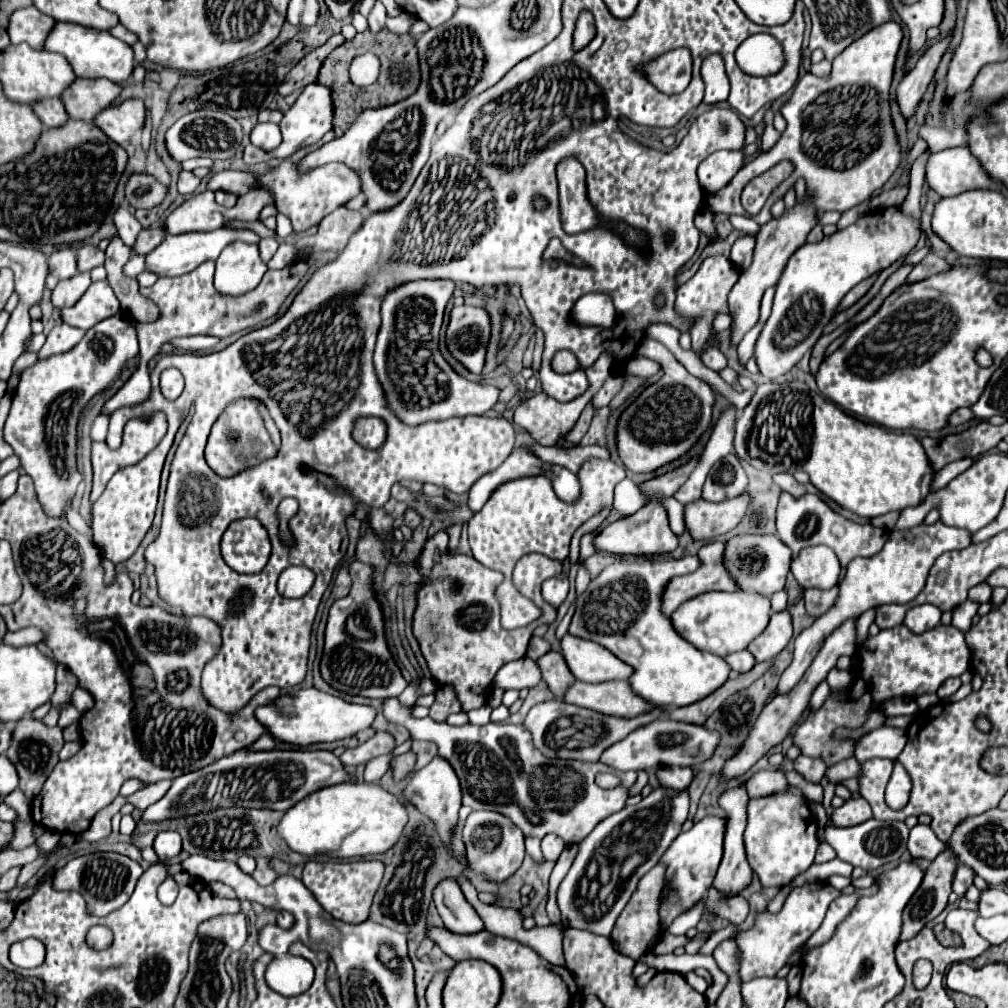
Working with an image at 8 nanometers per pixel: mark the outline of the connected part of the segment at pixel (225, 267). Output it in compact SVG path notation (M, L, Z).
M246 242L230 244L230 248L224 248L216 260L214 286L220 294L246 294L260 284L266 270L268 268L260 260L258 246Z

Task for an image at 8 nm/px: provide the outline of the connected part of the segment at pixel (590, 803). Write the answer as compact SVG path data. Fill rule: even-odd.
M388 698L384 702L384 716L388 722L404 726L412 738L432 740L438 744L438 754L452 764L452 768L456 770L456 774L460 778L462 796L464 796L466 806L470 806L472 810L494 810L494 812L508 816L524 832L524 836L544 838L546 834L554 832L568 846L580 844L596 828L598 822L602 822L606 816L610 816L626 806L626 800L630 796L628 794L630 786L634 786L634 782L636 782L636 772L618 772L616 776L620 778L620 786L602 790L594 782L594 778L598 772L612 772L610 766L604 766L600 762L550 760L532 746L530 734L522 726L490 722L486 726L474 726L474 724L454 726L454 730L452 730L452 726L446 722L436 722L432 718L414 718L412 710L414 710L414 706L402 706L398 698Z

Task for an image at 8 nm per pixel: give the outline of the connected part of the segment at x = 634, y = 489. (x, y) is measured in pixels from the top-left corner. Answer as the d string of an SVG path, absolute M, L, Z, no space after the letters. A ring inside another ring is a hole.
M624 478L618 486L616 486L616 494L614 494L614 508L626 516L626 514L632 514L636 512L640 506L644 506L644 496L642 492L638 490L638 486L630 480L630 478Z

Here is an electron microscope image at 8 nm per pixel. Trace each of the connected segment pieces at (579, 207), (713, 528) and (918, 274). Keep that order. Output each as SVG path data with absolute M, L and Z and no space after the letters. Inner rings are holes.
M562 158L556 166L558 186L560 186L560 212L562 226L568 234L576 234L582 230L590 230L598 226L592 204L586 198L586 182L584 168L574 158Z
M748 492L728 498L724 502L708 502L708 500L696 500L692 504L686 504L684 510L684 520L688 532L696 540L716 540L718 536L734 530L742 516L750 508L750 496Z
M928 254L920 264L914 266L914 270L908 274L906 278L906 284L914 284L914 282L922 282L934 274L944 274L950 270L950 264L940 258L940 256L934 256L934 254Z

